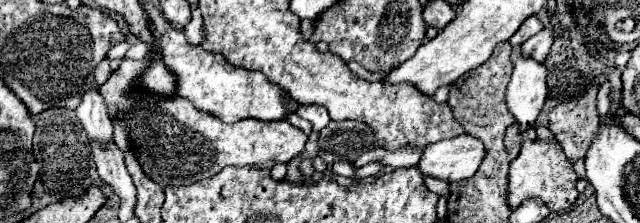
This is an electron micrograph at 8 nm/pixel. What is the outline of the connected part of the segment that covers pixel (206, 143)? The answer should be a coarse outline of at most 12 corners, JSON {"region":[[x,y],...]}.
{"region":[[158,56],[100,86],[148,178],[182,186],[224,166],[270,170],[304,152],[288,120],[226,124],[182,96],[134,88]]}

